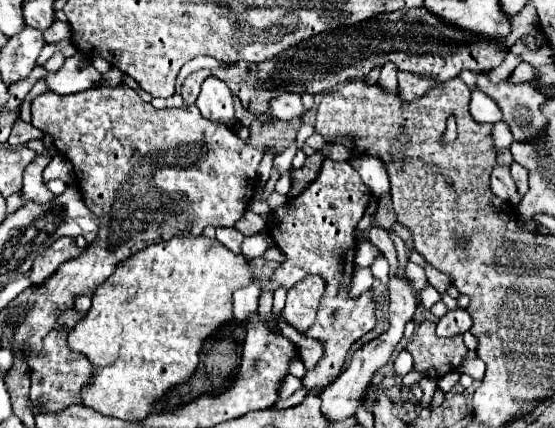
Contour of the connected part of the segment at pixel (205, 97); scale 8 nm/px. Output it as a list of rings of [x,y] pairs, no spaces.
[[[205,79],[195,105],[199,107],[203,119],[209,119],[219,125],[229,125],[229,127],[235,125],[233,95],[223,81]]]

